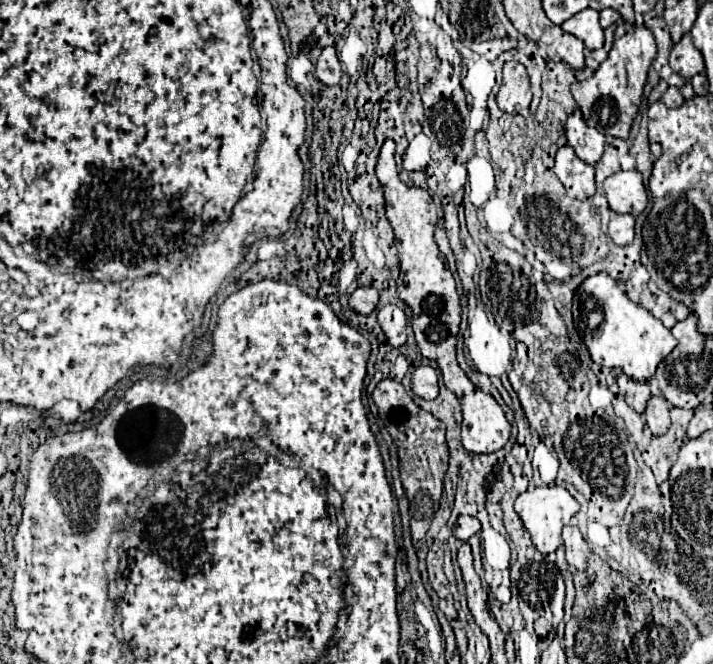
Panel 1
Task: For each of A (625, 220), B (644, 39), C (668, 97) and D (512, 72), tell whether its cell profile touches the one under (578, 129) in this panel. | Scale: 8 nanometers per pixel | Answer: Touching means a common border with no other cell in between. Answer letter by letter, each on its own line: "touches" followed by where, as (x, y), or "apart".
A: apart
B: touches (588, 125)
C: apart
D: apart

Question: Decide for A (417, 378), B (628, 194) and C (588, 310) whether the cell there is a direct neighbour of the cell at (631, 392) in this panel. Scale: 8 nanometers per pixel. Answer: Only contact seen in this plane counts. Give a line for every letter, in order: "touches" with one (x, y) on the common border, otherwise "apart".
A: apart
B: apart
C: touches (634, 378)

